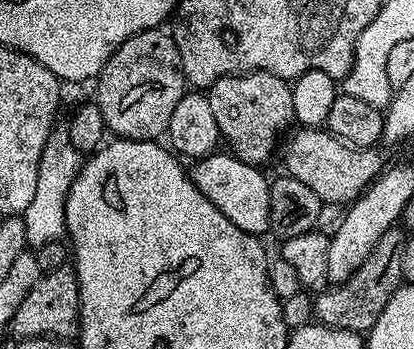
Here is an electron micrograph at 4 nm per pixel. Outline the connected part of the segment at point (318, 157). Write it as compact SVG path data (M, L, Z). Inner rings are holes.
M299 126L291 134L292 136L287 140L287 145L284 148L282 145L281 148L283 164L287 167L284 168L286 175L297 178L297 182L305 182L305 186L309 186L309 190L313 190L313 194L317 194L317 198L321 198L324 205L350 205L351 201L362 195L366 188L379 177L379 173L385 167L385 161L383 161L383 156L379 153L379 150L375 148L355 148L352 144L347 144L323 128L304 128Z

